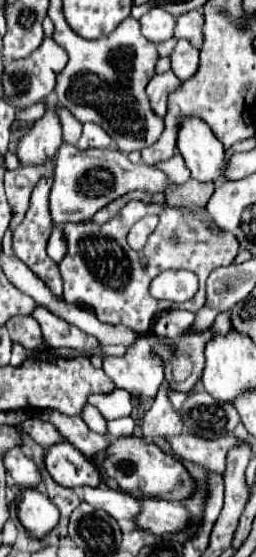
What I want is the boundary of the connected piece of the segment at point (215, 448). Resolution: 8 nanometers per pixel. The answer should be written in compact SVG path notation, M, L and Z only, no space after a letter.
M182 433L182 435L174 435L174 437L166 437L166 441L170 443L172 451L178 457L182 457L186 461L194 461L202 467L214 469L216 473L224 473L226 453L228 453L228 449L232 449L236 445L234 435L224 435L220 439L202 439L192 433Z

